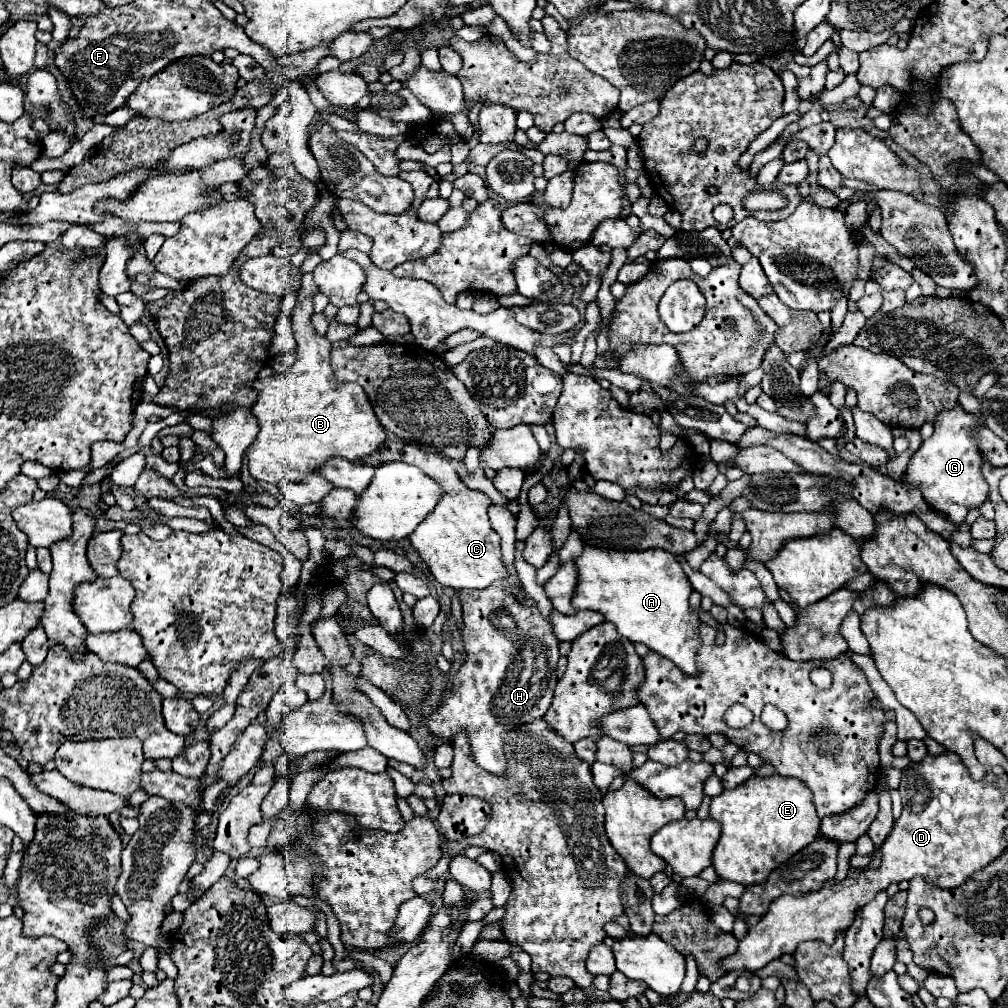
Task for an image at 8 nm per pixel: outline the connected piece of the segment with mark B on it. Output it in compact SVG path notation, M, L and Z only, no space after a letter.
M312 274L302 276L302 290L298 294L298 302L292 310L292 330L298 342L298 356L296 364L284 372L284 374L272 374L268 378L256 378L248 386L258 392L256 402L250 406L252 416L258 420L258 436L248 446L248 470L252 478L264 480L270 484L278 484L282 478L286 480L304 480L304 476L312 474L324 460L332 456L346 458L350 462L360 462L372 452L376 452L378 444L386 440L386 432L382 424L378 422L370 400L366 398L364 390L358 384L340 384L334 378L334 372L330 368L330 340L326 336L318 336L314 326L310 324L310 316L314 314L312 308L312 296L316 294L316 286L312 280Z

